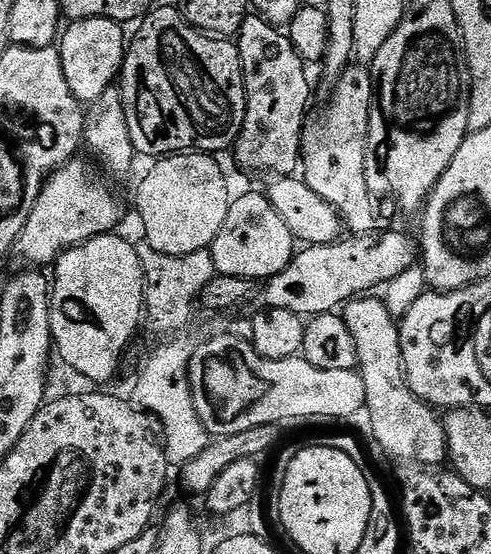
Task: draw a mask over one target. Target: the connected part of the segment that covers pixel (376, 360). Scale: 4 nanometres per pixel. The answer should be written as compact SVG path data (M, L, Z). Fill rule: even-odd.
M373 294L362 295L360 298L350 300L343 308L345 325L347 330L351 330L351 338L355 340L355 350L357 351L356 371L360 372L366 391L364 411L369 412L369 428L373 431L378 446L387 455L394 456L395 459L409 464L405 466L444 465L447 460L447 449L445 446L445 425L442 417L411 390L411 386L405 377L401 330L398 321L388 312L384 299L377 297L376 300L375 297L376 295Z

